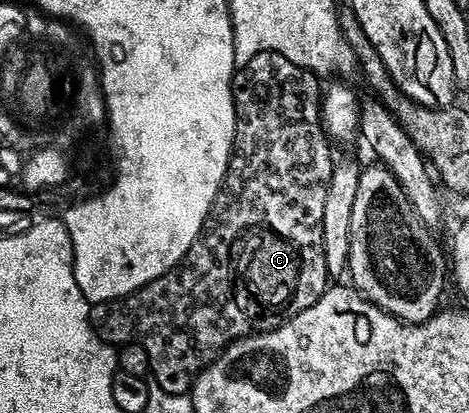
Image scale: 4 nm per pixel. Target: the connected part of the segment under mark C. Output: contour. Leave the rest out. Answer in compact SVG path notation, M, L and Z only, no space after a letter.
M264 50L251 56L251 60L247 60L247 64L236 71L233 80L231 101L235 104L235 112L237 113L233 154L229 158L229 167L225 178L221 181L221 190L213 202L213 207L209 210L209 217L205 220L201 237L196 238L193 247L182 256L180 262L176 266L172 266L163 276L151 280L124 301L114 300L92 307L93 329L100 337L110 343L120 343L126 337L126 335L124 336L125 322L129 325L129 330L133 333L130 335L140 342L143 348L147 348L152 377L157 377L154 378L156 385L161 386L165 394L188 395L193 388L194 375L204 370L210 361L216 358L230 342L234 342L237 338L246 338L249 334L260 334L261 331L271 330L274 326L282 326L299 312L303 312L303 308L311 308L311 304L315 304L315 300L319 300L319 296L327 288L331 275L325 267L325 257L323 256L323 203L327 201L327 184L331 180L335 157L333 157L332 148L329 147L331 139L323 125L323 89L321 90L321 86L317 82L320 82L318 75L299 68L299 64L291 64L291 60L287 60L287 56L283 56L279 52Z

